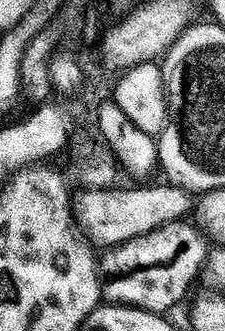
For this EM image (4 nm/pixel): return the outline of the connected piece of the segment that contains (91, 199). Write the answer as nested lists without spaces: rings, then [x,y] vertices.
[[[165,184],[166,186],[152,186],[148,190],[122,190],[123,188],[115,188],[112,190],[91,190],[87,189],[85,191],[86,195],[83,196],[82,199],[79,200],[78,203],[73,203],[72,210],[76,215],[78,213],[78,222],[82,225],[82,230],[87,234],[90,239],[88,239],[89,245],[91,247],[97,248],[97,246],[102,246],[101,248],[113,248],[115,246],[123,246],[126,242],[131,242],[132,240],[136,240],[140,236],[148,236],[152,232],[156,232],[160,228],[164,228],[165,226],[170,226],[174,222],[181,222],[183,220],[189,219],[191,217],[192,211],[195,209],[196,202],[192,197],[190,191],[181,190],[178,186],[173,184]]]

